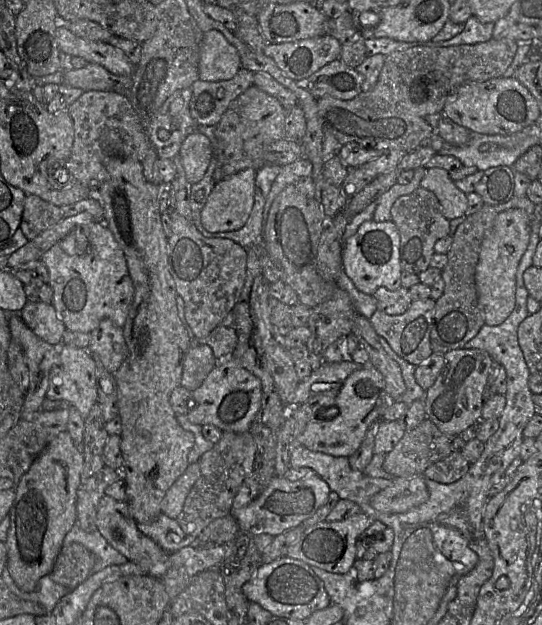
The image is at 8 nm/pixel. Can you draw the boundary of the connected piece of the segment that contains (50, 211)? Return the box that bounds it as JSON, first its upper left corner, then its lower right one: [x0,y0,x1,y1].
[19,195,64,241]

